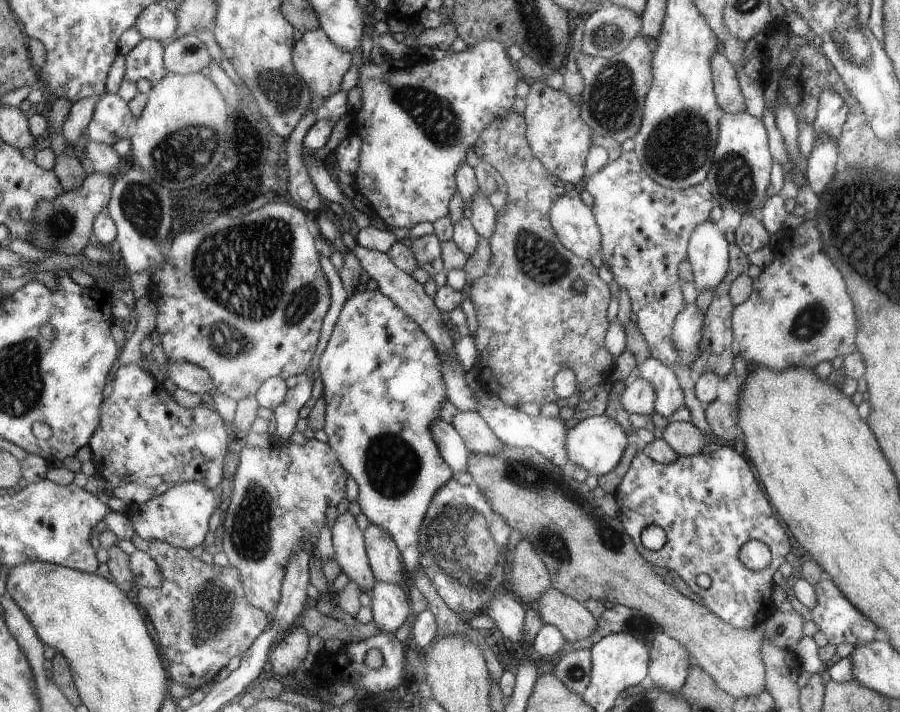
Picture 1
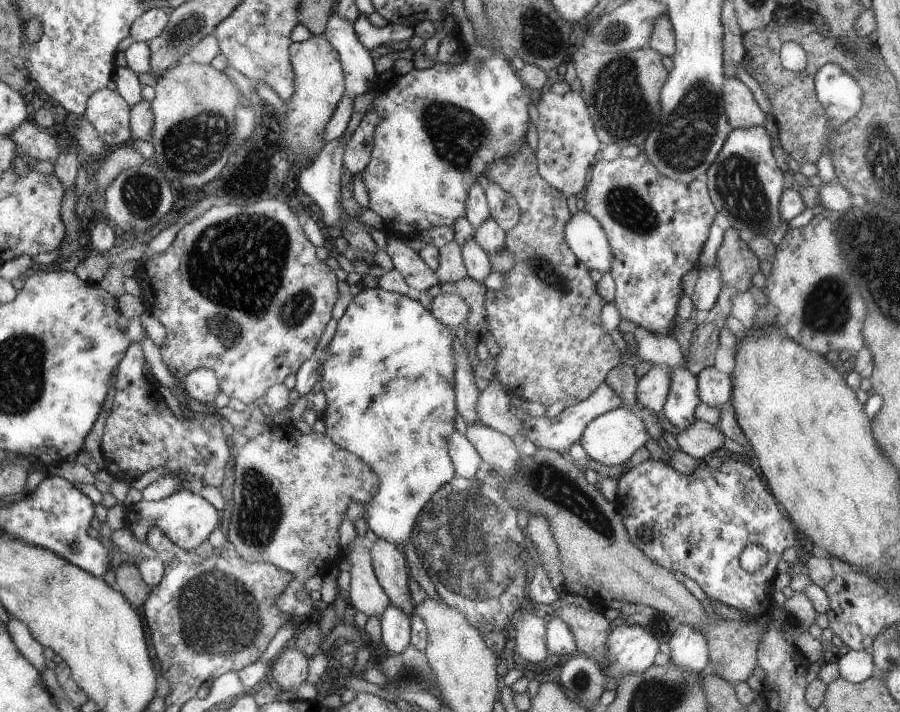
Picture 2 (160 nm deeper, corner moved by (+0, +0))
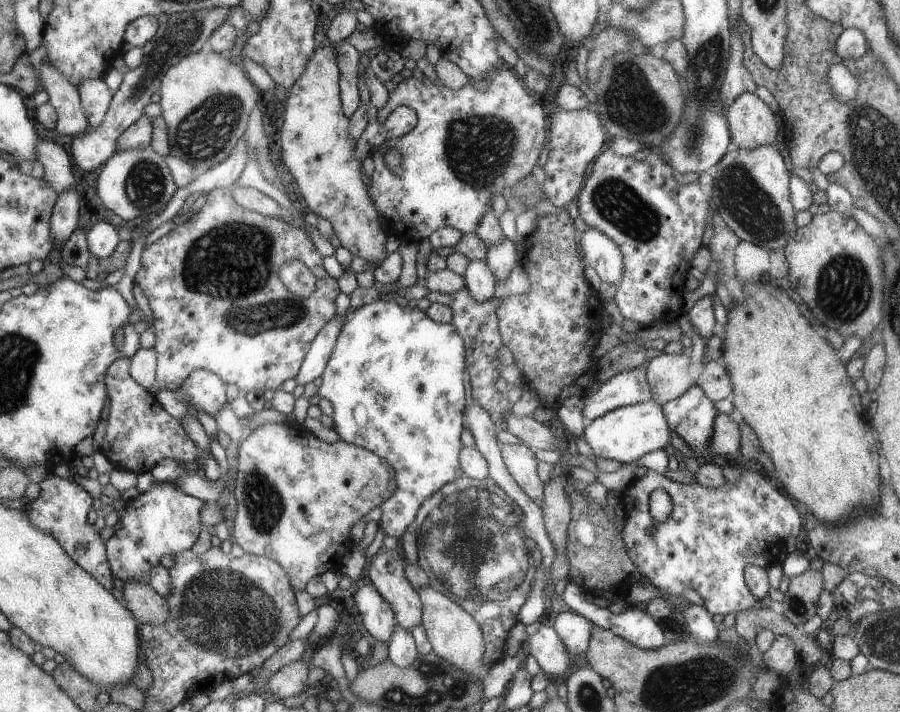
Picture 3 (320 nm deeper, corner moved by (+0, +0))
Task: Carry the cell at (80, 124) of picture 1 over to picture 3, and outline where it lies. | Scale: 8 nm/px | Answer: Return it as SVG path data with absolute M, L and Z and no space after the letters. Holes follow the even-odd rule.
M71 189L61 193L58 203L54 206L54 215L51 219L51 236L54 237L55 248L61 249L63 244L71 238L71 234L79 226L79 194Z

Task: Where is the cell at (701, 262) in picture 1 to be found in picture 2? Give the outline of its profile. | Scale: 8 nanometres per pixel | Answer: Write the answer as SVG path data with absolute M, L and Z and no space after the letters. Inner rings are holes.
M716 262L713 267L699 268L698 278L695 282L694 289L690 295L690 300L692 302L692 307L697 310L700 318L706 314L709 309L713 308L715 301L718 297L718 292L720 289L720 270L716 267Z

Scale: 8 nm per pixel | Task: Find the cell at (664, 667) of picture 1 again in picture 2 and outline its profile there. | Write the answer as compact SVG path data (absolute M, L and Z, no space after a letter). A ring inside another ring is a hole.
M681 623L668 639L668 661L680 669L693 672L709 668L708 646L706 638L700 630L690 624Z

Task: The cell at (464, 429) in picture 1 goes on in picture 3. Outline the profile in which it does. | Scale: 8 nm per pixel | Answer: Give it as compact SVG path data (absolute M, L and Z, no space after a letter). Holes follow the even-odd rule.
M499 444L500 455L506 469L521 490L536 504L541 504L544 483L537 477L537 460L523 445Z

